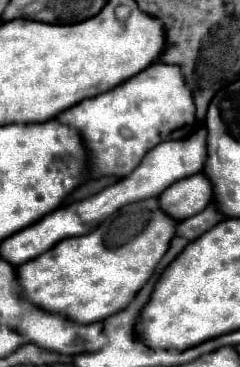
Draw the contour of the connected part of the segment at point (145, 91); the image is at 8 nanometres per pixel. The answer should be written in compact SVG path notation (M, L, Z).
M158 62L148 70L136 74L128 82L116 86L110 92L82 100L70 110L58 116L60 122L72 124L82 132L90 154L92 174L102 176L128 176L156 144L174 138L186 128L186 134L198 128L196 104L192 90L184 86L184 74L180 66Z

